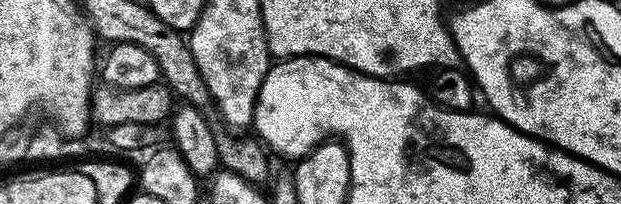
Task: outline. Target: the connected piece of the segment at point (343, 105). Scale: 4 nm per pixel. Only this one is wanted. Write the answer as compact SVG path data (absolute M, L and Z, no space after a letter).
M290 57L269 64L252 116L255 136L272 153L281 153L291 159L304 157L323 141L339 139L348 148L350 175L353 177L356 173L356 149L364 145L364 93L348 93L348 81L368 81L370 78L370 75L360 73L349 65L342 65L339 61L331 61L329 57Z

